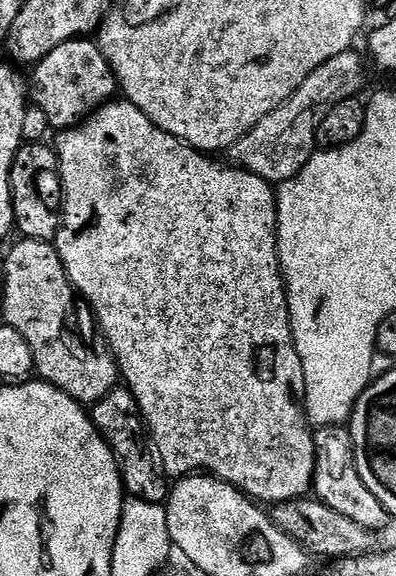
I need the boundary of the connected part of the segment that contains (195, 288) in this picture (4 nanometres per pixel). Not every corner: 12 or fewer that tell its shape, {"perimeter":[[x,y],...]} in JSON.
{"perimeter":[[124,99],[55,248],[162,469],[304,498],[277,194]]}

